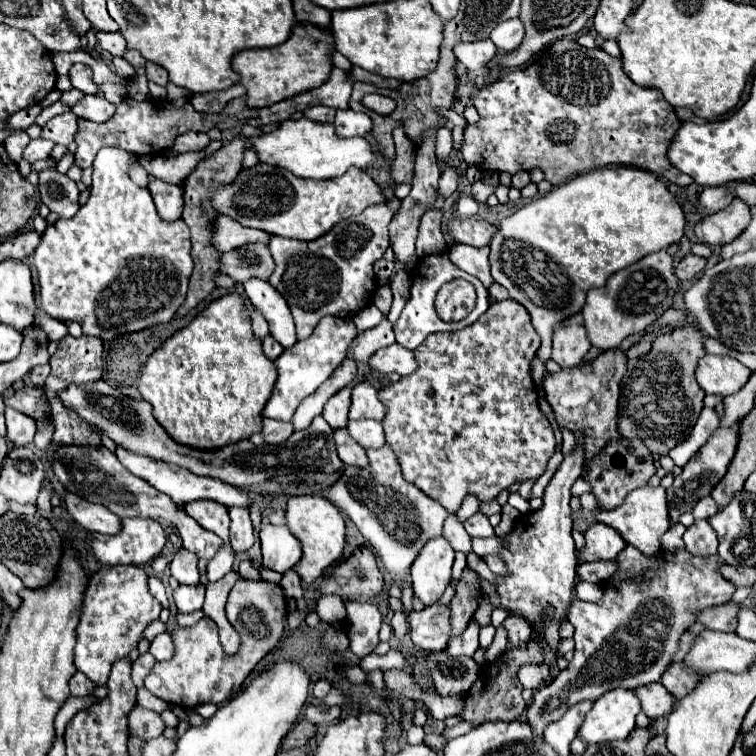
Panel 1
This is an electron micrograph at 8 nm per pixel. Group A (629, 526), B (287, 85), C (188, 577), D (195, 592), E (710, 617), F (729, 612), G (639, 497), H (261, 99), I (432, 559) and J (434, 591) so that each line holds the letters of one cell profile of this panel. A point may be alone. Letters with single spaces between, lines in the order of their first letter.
A G
B H
C
D
E F
I J

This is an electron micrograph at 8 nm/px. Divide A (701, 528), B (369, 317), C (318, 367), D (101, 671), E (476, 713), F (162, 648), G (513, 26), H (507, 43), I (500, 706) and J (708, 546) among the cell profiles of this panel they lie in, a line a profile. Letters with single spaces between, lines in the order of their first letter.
A J
B
C
D
E I
F
G H

